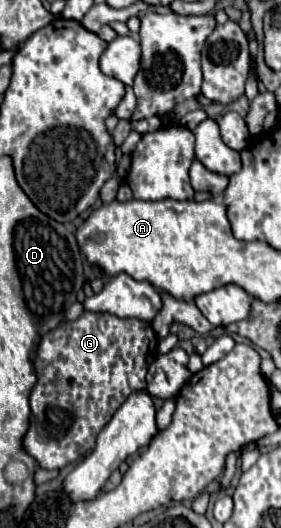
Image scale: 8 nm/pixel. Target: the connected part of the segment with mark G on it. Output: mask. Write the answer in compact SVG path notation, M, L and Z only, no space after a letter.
M83 312L77 320L63 320L55 330L41 338L35 374L37 384L31 392L31 426L25 434L25 450L39 462L41 468L63 468L77 462L83 454L95 448L97 434L113 418L119 406L135 390L145 390L145 374L149 362L157 356L157 334L151 330L151 322L139 322L139 318L115 318L113 314Z

